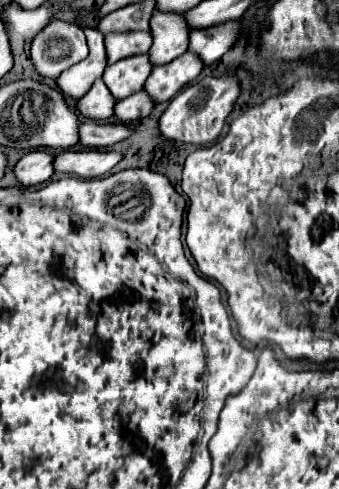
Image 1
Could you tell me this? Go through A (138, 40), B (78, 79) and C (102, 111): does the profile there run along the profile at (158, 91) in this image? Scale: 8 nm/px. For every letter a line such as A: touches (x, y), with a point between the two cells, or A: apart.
A: apart
B: apart
C: apart

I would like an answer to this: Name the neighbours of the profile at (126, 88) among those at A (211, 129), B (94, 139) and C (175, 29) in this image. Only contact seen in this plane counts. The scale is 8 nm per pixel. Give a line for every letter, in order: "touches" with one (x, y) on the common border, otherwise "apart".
A: apart
B: apart
C: touches (148, 60)

